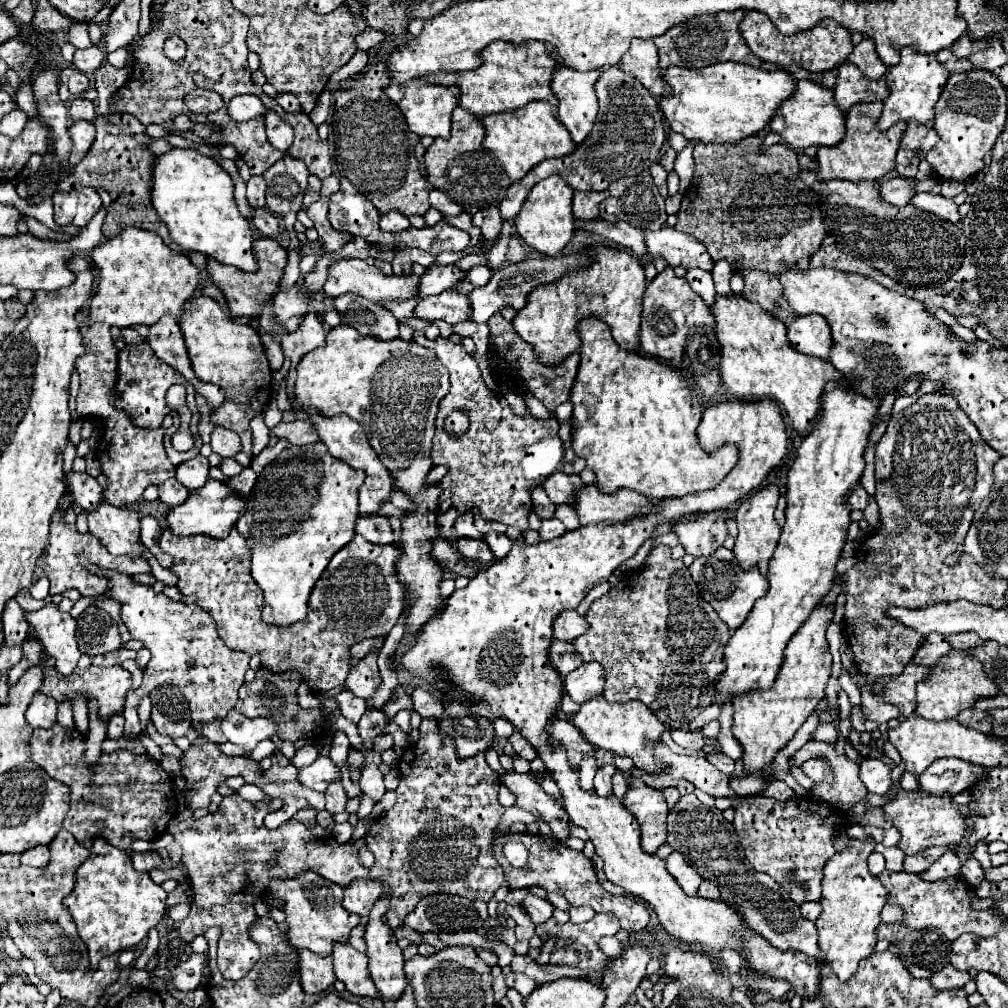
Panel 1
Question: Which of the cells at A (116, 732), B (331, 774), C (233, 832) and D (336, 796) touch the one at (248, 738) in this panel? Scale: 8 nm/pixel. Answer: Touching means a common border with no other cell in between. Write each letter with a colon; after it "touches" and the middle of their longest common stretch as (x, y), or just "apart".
A: apart
B: apart
C: apart
D: apart

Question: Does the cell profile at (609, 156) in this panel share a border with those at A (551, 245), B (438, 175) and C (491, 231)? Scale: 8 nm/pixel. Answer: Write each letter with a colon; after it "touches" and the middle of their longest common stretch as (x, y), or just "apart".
A: touches (540, 181)
B: touches (505, 194)
C: touches (500, 213)

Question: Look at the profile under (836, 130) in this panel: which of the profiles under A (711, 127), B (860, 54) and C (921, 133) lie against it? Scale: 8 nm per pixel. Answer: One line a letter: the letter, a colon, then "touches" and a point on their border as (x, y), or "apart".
A: touches (782, 103)
B: apart
C: apart

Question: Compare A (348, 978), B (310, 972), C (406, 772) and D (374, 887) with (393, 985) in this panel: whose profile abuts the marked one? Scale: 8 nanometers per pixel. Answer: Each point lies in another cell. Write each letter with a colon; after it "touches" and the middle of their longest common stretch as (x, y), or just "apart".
A: touches (371, 976)
B: apart
C: touches (388, 909)
D: touches (374, 905)

